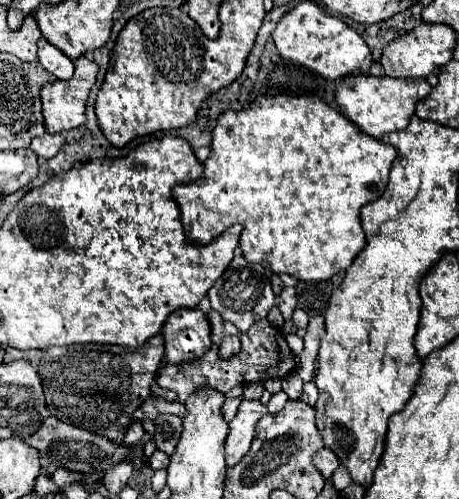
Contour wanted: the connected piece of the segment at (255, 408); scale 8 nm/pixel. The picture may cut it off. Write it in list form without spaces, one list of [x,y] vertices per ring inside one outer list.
[[[244,399],[236,417],[230,421],[230,433],[226,439],[226,463],[228,467],[236,465],[250,449],[250,443],[254,439],[256,423],[268,413],[266,405],[262,401],[250,401]]]

